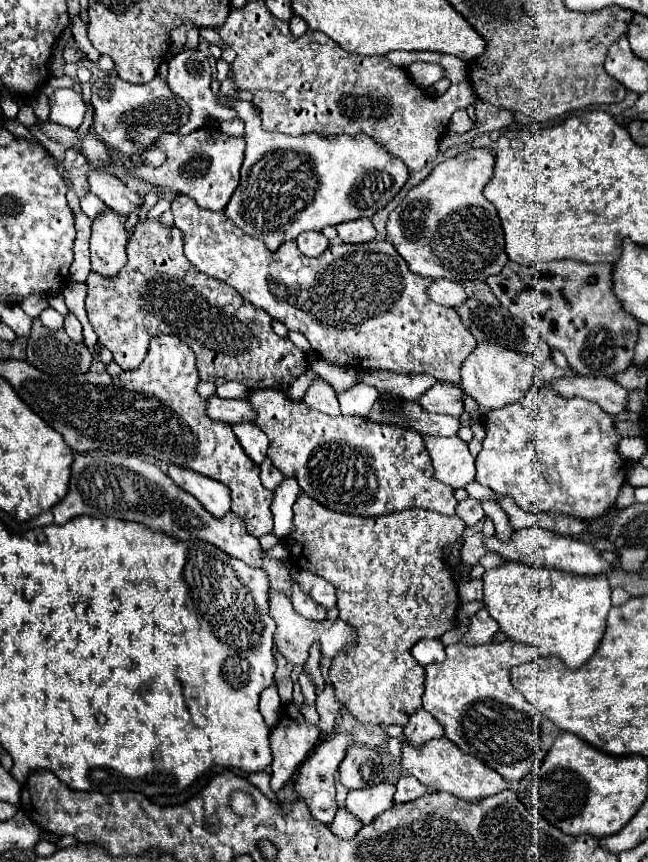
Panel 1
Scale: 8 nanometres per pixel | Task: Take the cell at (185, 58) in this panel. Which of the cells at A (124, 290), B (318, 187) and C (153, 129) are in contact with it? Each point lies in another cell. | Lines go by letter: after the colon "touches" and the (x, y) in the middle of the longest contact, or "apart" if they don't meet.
A: apart
B: touches (234, 118)
C: touches (183, 100)

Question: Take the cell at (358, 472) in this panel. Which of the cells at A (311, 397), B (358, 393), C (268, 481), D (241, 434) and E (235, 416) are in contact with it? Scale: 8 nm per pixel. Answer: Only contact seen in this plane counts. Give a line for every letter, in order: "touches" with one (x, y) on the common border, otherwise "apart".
A: touches (318, 410)
B: touches (354, 416)
C: touches (276, 467)
D: touches (266, 435)
E: touches (253, 408)

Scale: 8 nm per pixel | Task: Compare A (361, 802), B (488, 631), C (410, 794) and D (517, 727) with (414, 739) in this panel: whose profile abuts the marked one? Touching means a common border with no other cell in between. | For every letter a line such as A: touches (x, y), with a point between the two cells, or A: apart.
A: apart
B: apart
C: apart
D: touches (435, 720)

